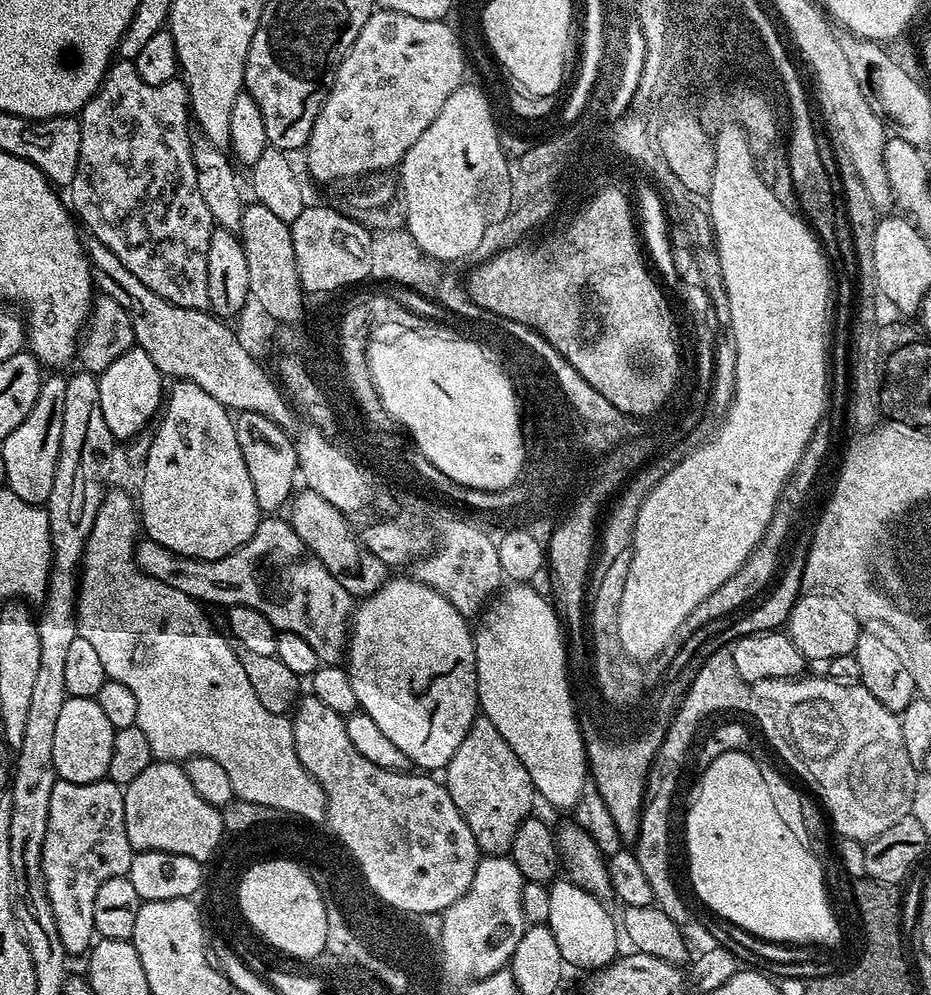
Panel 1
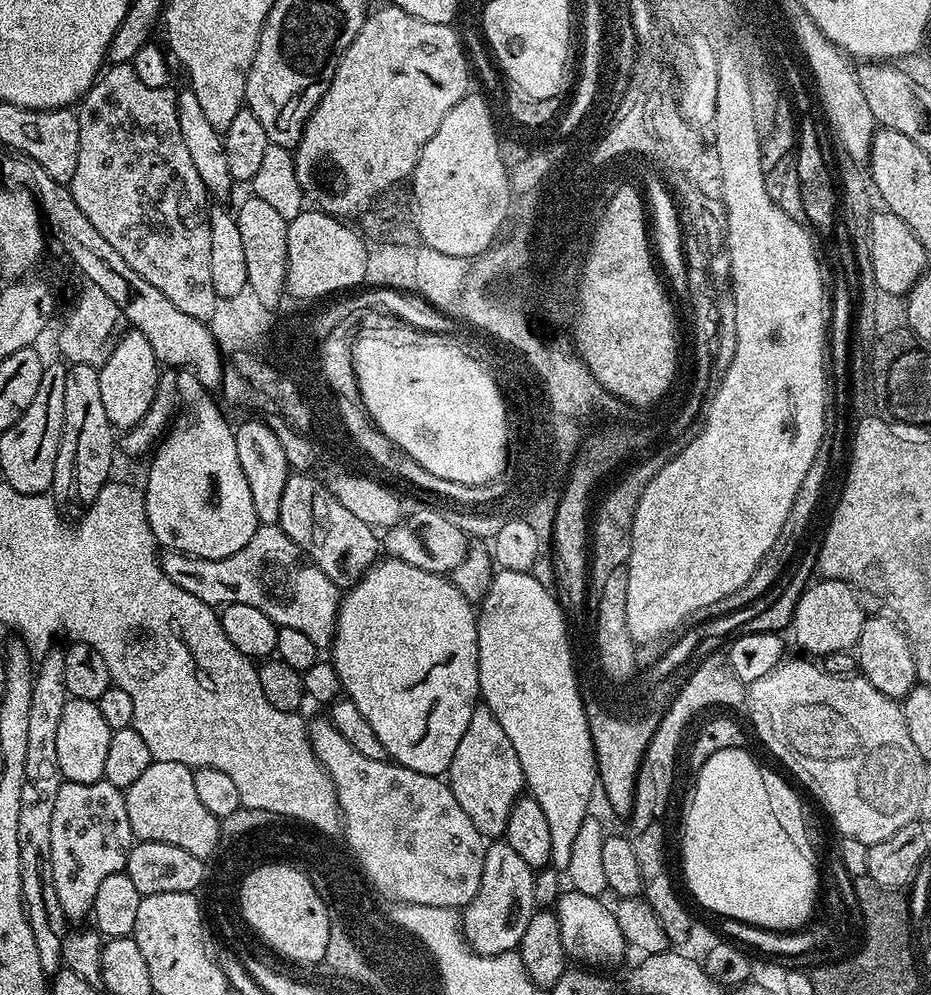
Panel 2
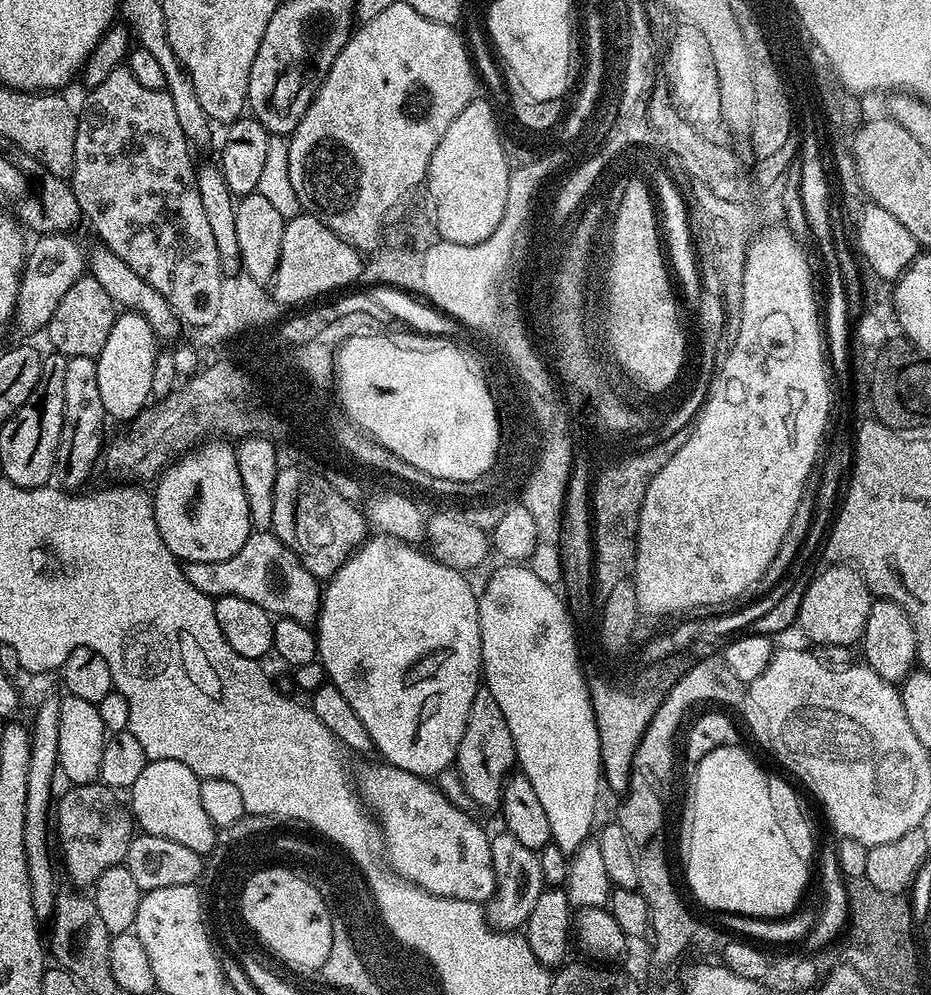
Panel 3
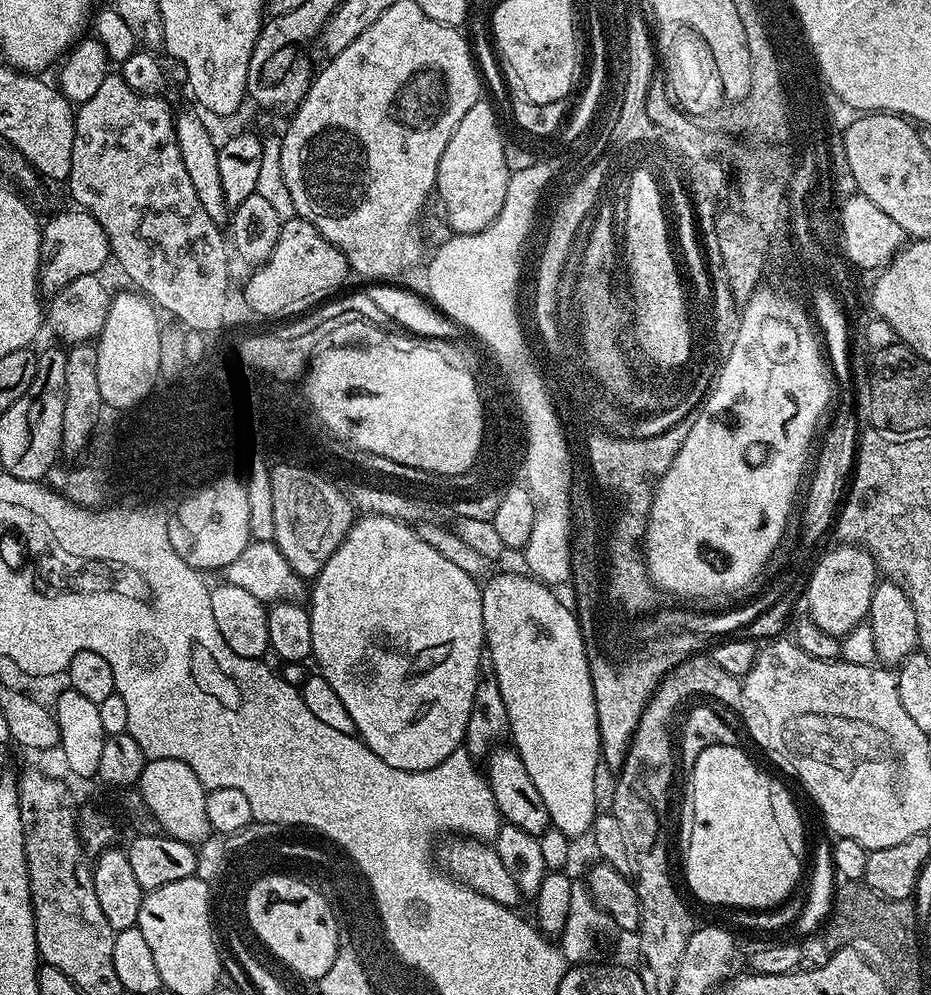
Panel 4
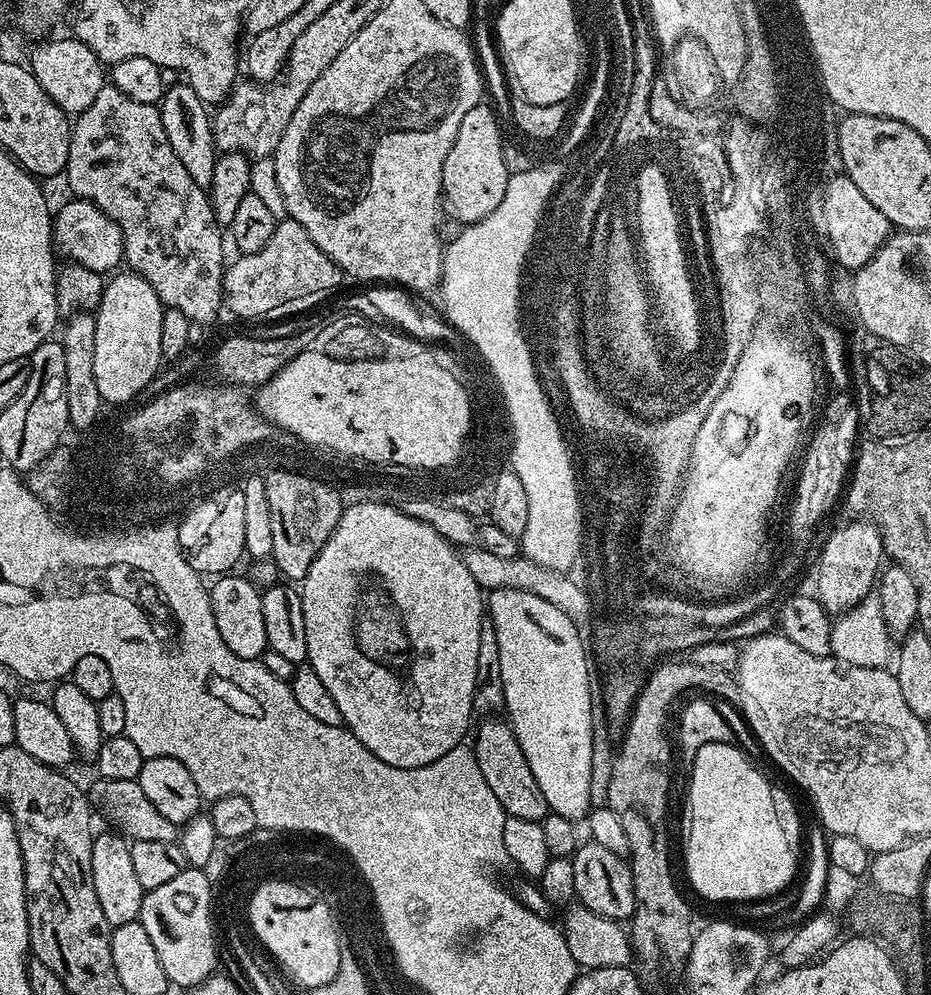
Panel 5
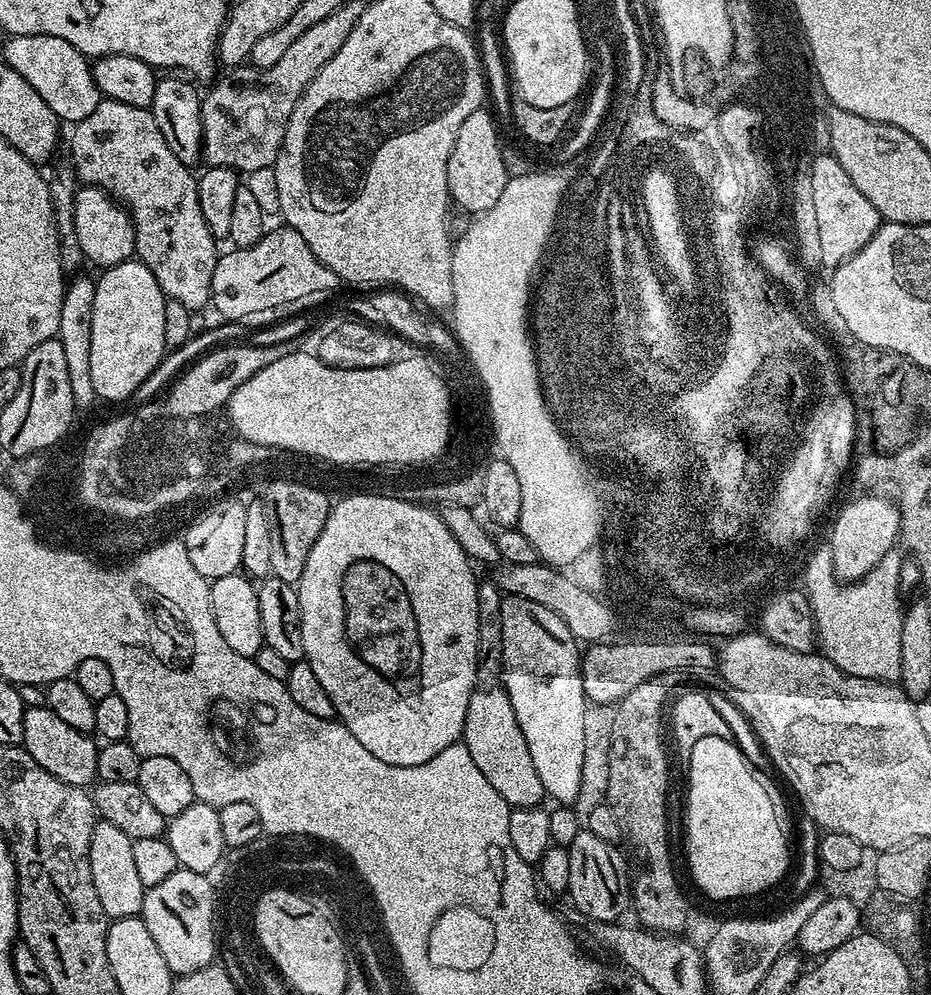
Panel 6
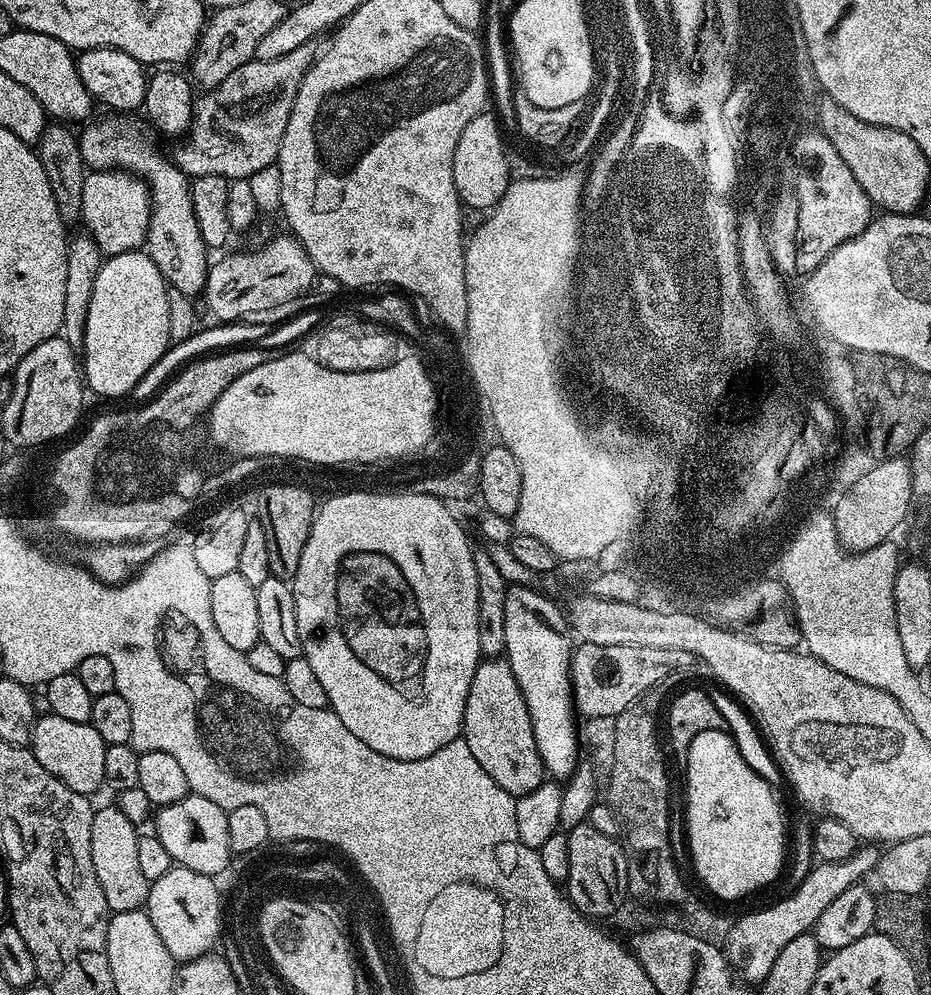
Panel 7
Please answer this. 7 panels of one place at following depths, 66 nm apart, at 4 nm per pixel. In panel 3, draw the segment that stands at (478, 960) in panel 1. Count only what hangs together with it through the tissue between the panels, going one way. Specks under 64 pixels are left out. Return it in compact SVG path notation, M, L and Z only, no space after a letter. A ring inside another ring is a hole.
M506 830L491 837L493 848L493 868L496 875L496 892L486 904L488 923L502 932L516 932L523 929L530 918L530 910L534 910L534 902L544 892L544 871L540 865L537 849L522 846L514 834Z

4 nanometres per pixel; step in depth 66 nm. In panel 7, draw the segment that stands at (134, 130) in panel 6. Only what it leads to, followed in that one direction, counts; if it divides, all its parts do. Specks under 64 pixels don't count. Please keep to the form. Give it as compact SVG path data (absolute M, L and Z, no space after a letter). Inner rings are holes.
M108 114L101 120L85 123L84 133L80 132L78 136L85 169L129 172L147 184L152 194L152 217L146 241L148 256L154 266L158 266L169 288L180 290L191 298L199 297L208 280L210 249L206 242L202 242L198 221L194 219L192 185L175 159L168 157L167 160L160 153L159 146L151 137L154 137L153 129L143 119L136 118L132 114Z

